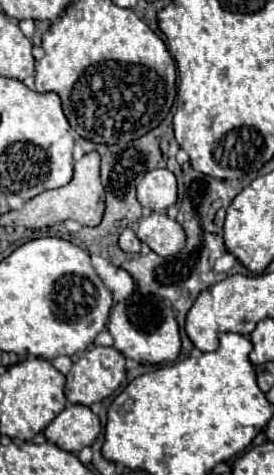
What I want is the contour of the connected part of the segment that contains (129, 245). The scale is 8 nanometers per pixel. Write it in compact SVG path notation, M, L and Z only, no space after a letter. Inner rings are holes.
M126 228L126 230L120 234L118 244L120 244L120 248L122 248L124 252L140 252L140 246L142 246L142 242L136 238L136 234L134 234L130 228Z

